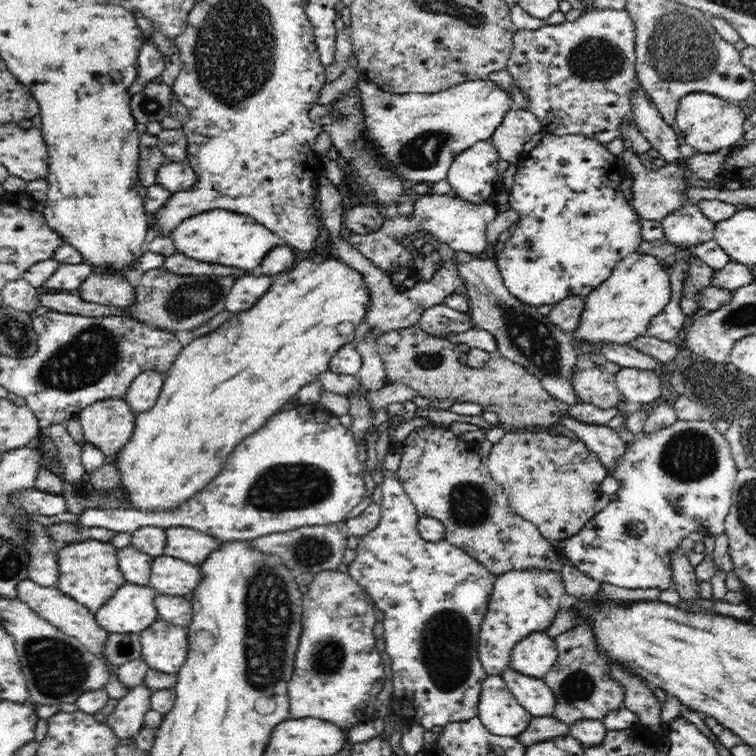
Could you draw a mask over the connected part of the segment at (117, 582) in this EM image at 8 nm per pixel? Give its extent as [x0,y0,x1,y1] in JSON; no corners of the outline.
[57,538,127,615]

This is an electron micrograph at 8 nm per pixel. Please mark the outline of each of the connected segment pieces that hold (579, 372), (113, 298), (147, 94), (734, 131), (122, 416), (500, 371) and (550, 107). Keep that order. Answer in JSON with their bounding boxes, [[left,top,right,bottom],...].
[[571,365,622,409],[75,273,136,310],[131,82,172,125],[675,92,748,153],[77,397,135,456],[376,327,569,429],[506,10,640,144]]

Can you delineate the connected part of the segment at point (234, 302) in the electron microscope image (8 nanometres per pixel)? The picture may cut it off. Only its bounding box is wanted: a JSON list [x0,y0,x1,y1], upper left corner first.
[226,272,272,314]

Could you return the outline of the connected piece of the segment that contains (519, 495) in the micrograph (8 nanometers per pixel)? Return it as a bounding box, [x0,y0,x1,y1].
[484,431,608,542]

